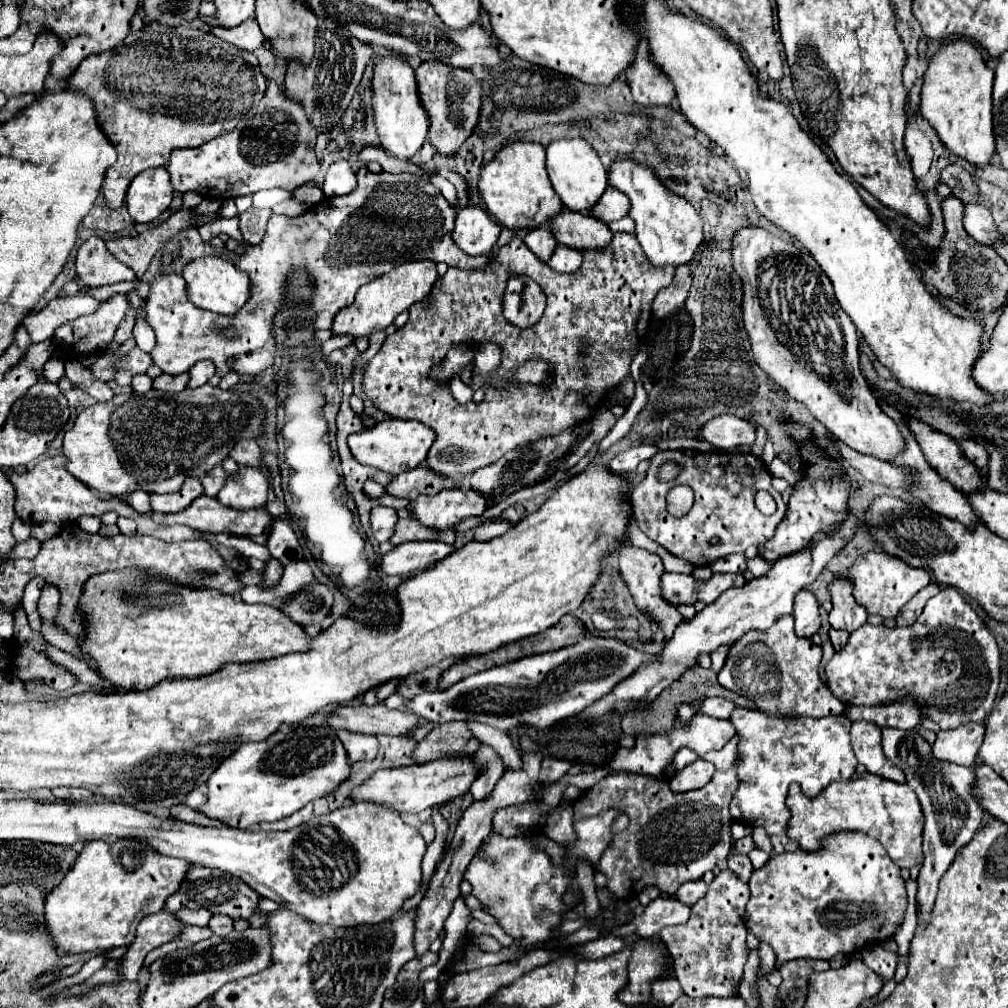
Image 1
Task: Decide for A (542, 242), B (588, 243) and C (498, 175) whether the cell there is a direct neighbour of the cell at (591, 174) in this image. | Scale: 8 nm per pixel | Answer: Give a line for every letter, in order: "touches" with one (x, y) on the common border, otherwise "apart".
A: apart
B: touches (575, 211)
C: touches (545, 161)

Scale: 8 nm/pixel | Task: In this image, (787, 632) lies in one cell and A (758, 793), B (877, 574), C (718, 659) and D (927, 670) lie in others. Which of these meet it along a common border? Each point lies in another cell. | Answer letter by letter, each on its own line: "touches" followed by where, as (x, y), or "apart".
A: touches (797, 716)
B: apart
C: touches (725, 659)
D: touches (834, 694)

